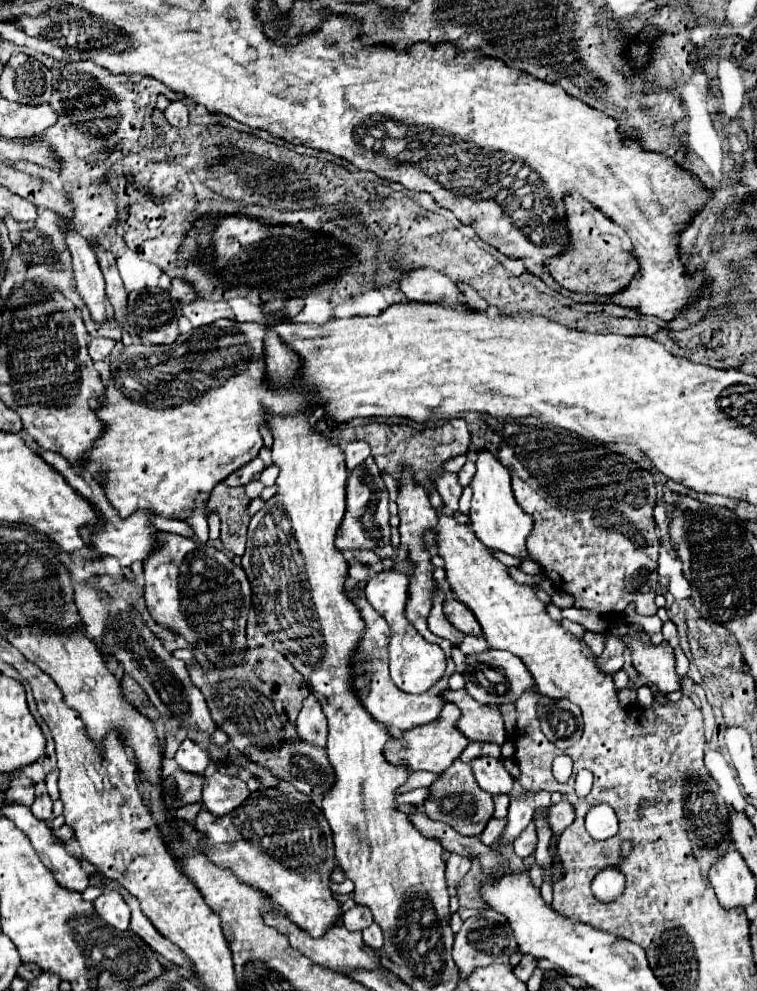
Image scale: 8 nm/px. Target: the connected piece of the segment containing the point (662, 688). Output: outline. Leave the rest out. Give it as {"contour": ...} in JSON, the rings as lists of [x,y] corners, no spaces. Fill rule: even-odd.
{"contour":[[[666,640],[658,646],[646,646],[642,642],[632,642],[628,650],[632,652],[632,662],[638,674],[650,680],[658,692],[670,694],[670,692],[680,690],[682,678],[676,672],[674,650]]]}

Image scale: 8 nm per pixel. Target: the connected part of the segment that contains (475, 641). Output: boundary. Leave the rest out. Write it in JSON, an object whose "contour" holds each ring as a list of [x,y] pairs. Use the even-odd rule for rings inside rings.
{"contour":[[[464,636],[462,644],[458,646],[462,650],[462,654],[476,654],[476,652],[482,652],[488,648],[488,642],[484,638],[474,638],[474,636]]]}

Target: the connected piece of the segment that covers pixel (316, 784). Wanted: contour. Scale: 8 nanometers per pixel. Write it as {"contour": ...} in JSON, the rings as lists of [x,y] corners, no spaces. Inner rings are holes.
{"contour":[[[260,646],[260,648],[248,650],[246,662],[240,668],[212,668],[208,674],[204,674],[198,664],[190,664],[188,672],[190,672],[194,686],[198,686],[200,692],[204,694],[214,722],[230,736],[232,748],[236,748],[240,754],[244,754],[250,762],[254,762],[262,768],[268,768],[276,778],[290,782],[302,794],[308,794],[308,796],[324,794],[332,786],[334,772],[330,770],[326,750],[298,742],[298,734],[294,730],[296,716],[302,708],[304,698],[310,694],[310,688],[308,688],[304,676],[298,670],[294,670],[294,666],[280,652],[276,652],[274,648]],[[290,742],[296,742],[296,746],[294,748],[286,746]]]}

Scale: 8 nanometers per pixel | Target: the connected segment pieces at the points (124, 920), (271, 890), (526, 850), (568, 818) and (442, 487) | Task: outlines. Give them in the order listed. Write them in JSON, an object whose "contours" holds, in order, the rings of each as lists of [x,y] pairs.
{"contours":[[[[104,892],[94,900],[94,910],[106,924],[114,926],[116,930],[126,930],[130,924],[130,908],[118,892]]],[[[274,794],[274,798],[254,798],[254,802],[244,802],[234,812],[222,818],[214,818],[214,823],[208,827],[206,836],[208,840],[206,844],[202,844],[202,850],[206,852],[214,848],[216,856],[210,860],[216,866],[228,868],[240,882],[266,892],[286,912],[286,916],[312,938],[324,936],[326,930],[330,930],[340,920],[342,904],[334,898],[330,890],[330,874],[332,868],[336,868],[332,830],[322,810],[314,806],[310,800],[292,800],[284,794]]],[[[530,824],[530,826],[516,838],[516,842],[514,842],[514,852],[516,852],[520,858],[526,858],[528,854],[534,852],[536,842],[538,842],[538,838],[536,838],[536,826]]],[[[552,804],[546,810],[546,820],[548,820],[550,830],[552,830],[552,840],[550,842],[554,842],[574,822],[572,804]]],[[[444,472],[442,478],[438,478],[436,490],[440,492],[446,508],[448,508],[450,512],[456,512],[456,510],[458,510],[458,498],[460,498],[460,494],[462,494],[462,486],[458,484],[456,474]]]]}

